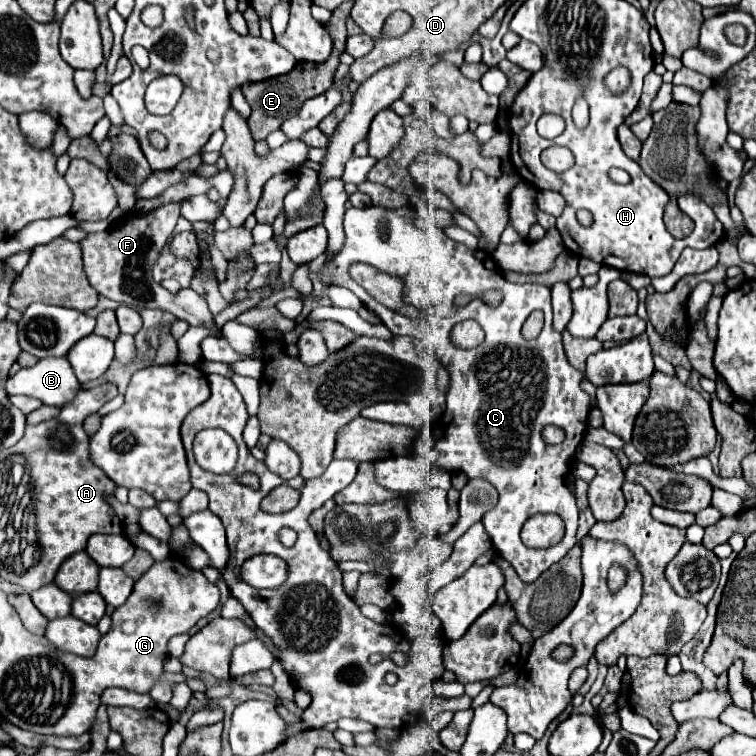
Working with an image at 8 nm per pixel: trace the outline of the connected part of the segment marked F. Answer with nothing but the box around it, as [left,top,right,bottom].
[79,201,213,327]

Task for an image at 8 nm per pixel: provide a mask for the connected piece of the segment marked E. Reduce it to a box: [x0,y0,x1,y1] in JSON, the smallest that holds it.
[243,1,353,139]

